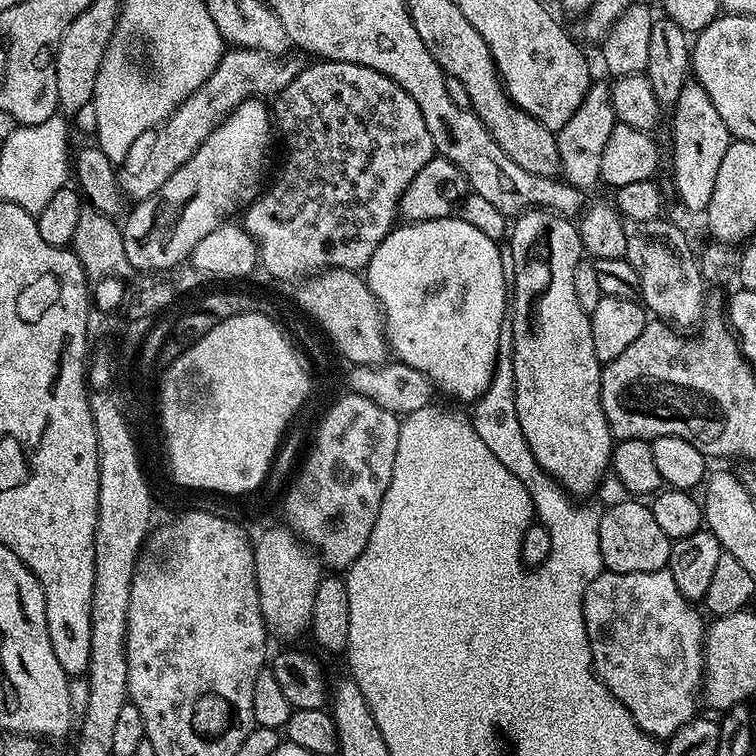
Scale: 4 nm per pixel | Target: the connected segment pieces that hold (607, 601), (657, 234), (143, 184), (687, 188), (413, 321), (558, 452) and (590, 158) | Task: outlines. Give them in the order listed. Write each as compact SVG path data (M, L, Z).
M605 570L586 586L584 621L592 651L592 668L610 694L630 710L636 725L647 736L654 736L661 742L667 741L697 715L698 689L704 679L706 631L706 620L700 617L699 611L701 609L678 590L678 582L674 582L667 570L646 574L618 574Z
M667 218L658 220L625 220L626 254L624 259L634 266L640 279L640 295L645 309L653 317L672 325L677 330L695 329L701 323L704 312L704 288L706 281L700 273L697 253L692 252L684 232Z
M248 48L225 51L214 73L190 98L184 100L163 124L148 128L131 143L126 158L117 167L120 192L134 202L153 196L240 103L246 99L279 95L297 77L301 61L290 57L272 56Z
M685 82L682 94L678 94L672 112L672 180L676 183L676 192L680 200L692 212L703 213L710 202L710 193L714 190L714 181L718 179L718 165L722 162L726 150L732 145L734 137L726 130L726 122L714 110L714 102L710 102L710 94L701 84Z
M455 215L447 216L441 220L413 220L393 227L392 231L386 234L386 238L382 238L378 250L374 250L374 258L370 258L366 269L368 288L376 295L380 310L384 314L384 337L388 340L391 355L399 363L426 374L426 378L432 381L439 391L441 388L446 395L453 396L456 400L477 401L490 386L492 376L495 374L496 357L499 354L499 331L503 311L506 307L506 288L510 281L507 275L504 276L506 260L505 257L504 260L500 257L500 247L501 245L497 241L486 238L486 234L482 234L482 230L476 229L475 226L470 226L470 222L461 220Z
M534 208L515 217L510 228L511 240L510 268L511 271L512 268L516 271L514 281L518 288L513 360L518 423L522 426L522 432L538 466L573 497L588 498L599 486L604 472L606 476L609 471L614 437L602 410L602 365L594 354L592 317L582 310L582 306L578 306L578 298L574 294L574 270L585 255L580 230L567 216Z
M593 83L586 94L584 104L578 106L574 118L570 118L570 122L566 122L566 126L562 126L556 132L560 171L567 183L581 190L589 190L588 188L601 183L602 149L606 147L606 141L610 138L610 130L614 130L617 123L614 106L610 103L609 85Z

